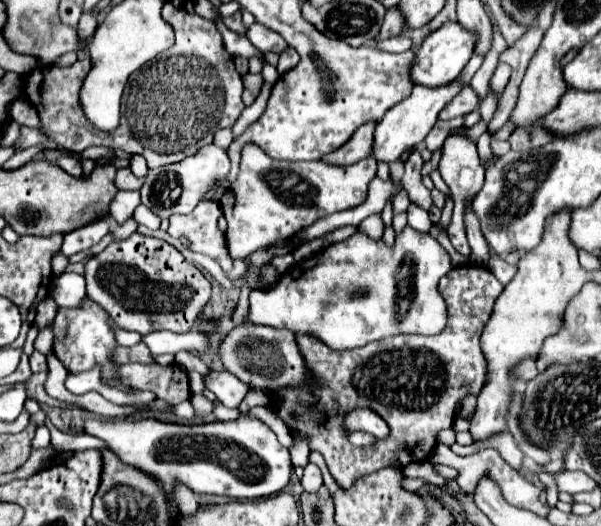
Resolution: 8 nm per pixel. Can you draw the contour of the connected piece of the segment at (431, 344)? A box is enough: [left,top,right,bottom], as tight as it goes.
[267,267,503,489]

